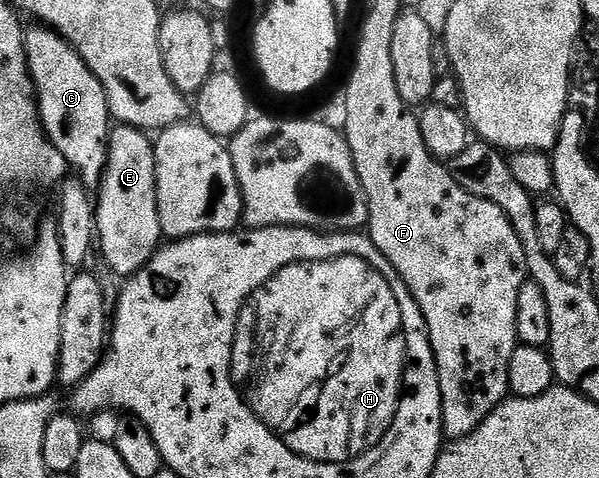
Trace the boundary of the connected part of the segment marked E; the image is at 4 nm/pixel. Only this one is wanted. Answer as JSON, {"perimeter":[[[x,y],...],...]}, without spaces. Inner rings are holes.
{"perimeter":[[[121,125],[110,134],[109,160],[101,185],[96,188],[95,202],[99,255],[101,251],[106,265],[120,277],[142,271],[163,243],[157,208],[157,166],[153,143],[146,132]]]}

